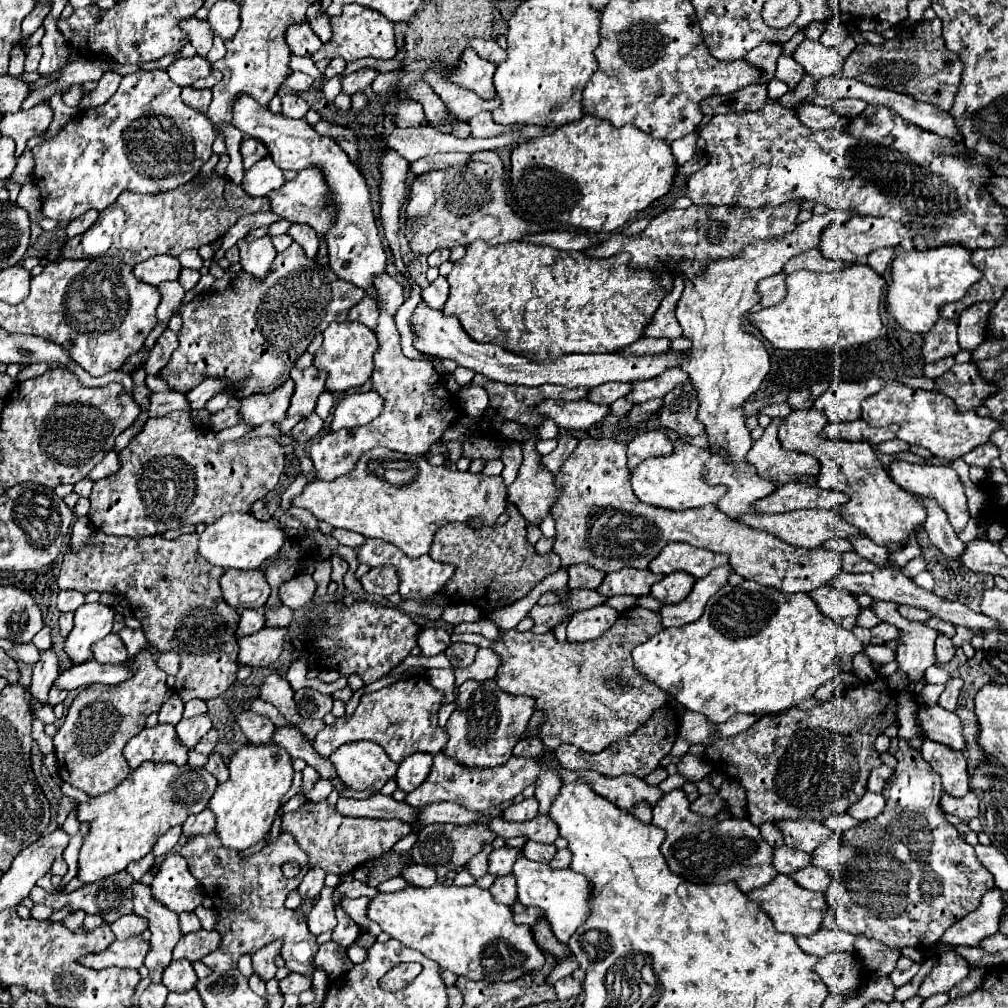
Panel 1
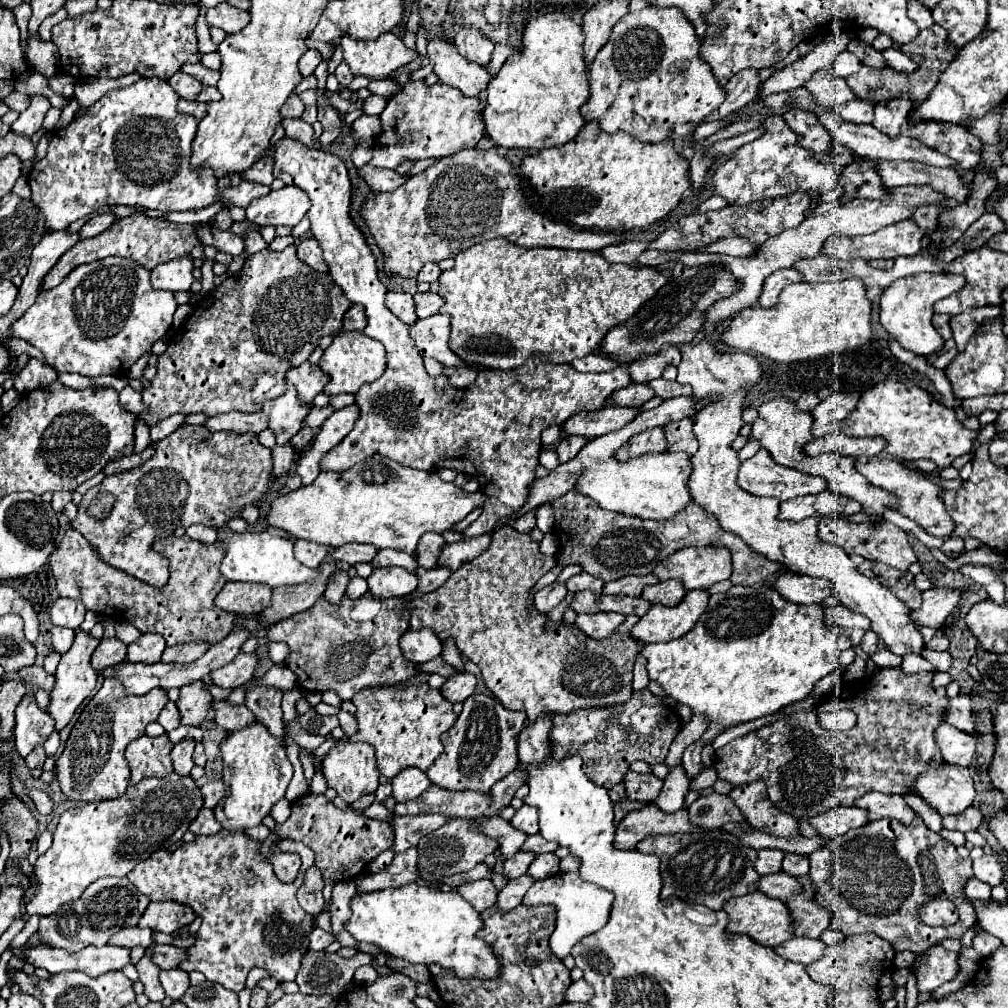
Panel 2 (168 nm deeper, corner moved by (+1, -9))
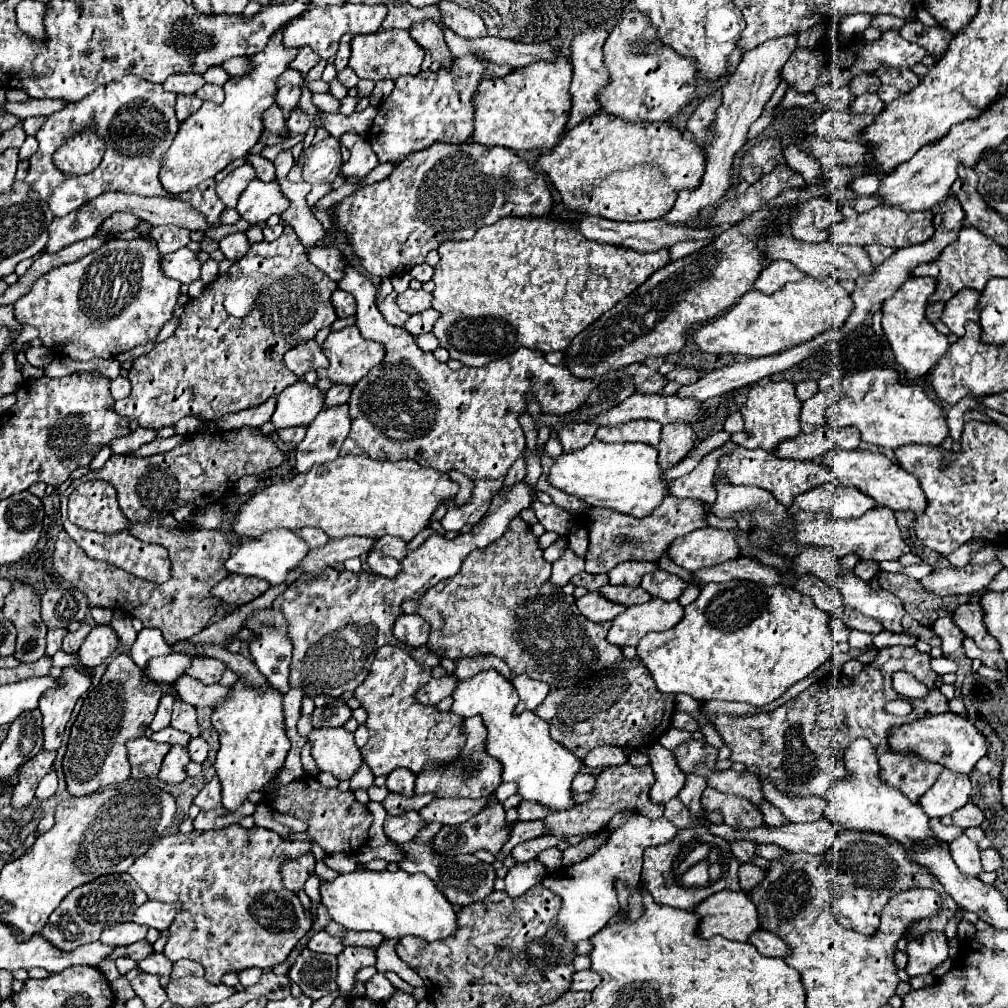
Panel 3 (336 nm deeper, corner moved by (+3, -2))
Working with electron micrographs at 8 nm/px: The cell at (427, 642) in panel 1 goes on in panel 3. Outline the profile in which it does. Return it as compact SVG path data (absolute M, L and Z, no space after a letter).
M401 614L395 622L395 628L393 628L393 634L399 642L405 642L409 644L411 648L419 648L419 646L425 646L427 644L427 638L429 638L429 624L417 616L417 614Z

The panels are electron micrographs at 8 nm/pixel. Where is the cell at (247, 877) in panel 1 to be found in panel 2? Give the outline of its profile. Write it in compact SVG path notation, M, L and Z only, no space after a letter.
M223 829L217 835L209 835L209 837L199 835L191 843L181 843L175 851L161 847L147 861L139 863L127 875L127 879L151 901L177 901L187 905L189 909L193 909L197 917L201 917L201 927L195 935L195 943L187 949L187 959L179 963L179 969L201 971L207 977L207 981L219 983L225 989L235 993L239 993L245 987L247 973L253 967L267 969L271 977L275 977L281 983L295 981L295 975L301 965L301 957L307 953L307 947L309 947L307 939L313 931L313 915L305 913L295 899L295 891L301 887L305 871L315 863L313 851L303 843L283 839L277 851L299 853L301 869L293 883L281 883L275 877L273 865L269 863L269 859L259 851L261 845L263 845L261 841L247 837L245 833L239 833L239 831L231 833Z

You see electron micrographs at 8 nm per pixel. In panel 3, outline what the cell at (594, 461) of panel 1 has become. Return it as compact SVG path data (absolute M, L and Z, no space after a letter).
M667 496L661 506L647 518L635 518L625 516L621 512L613 512L609 508L589 508L589 512L583 516L585 528L589 532L589 550L587 550L587 562L585 570L589 574L607 574L617 564L637 560L637 562L657 562L661 554L667 550L667 546L693 530L705 528L707 524L707 504L697 498L677 498Z

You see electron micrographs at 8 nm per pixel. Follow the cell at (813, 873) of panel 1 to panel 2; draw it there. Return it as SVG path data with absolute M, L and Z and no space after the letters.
M779 871L779 873L773 873L773 875L763 875L757 881L757 891L761 891L767 897L781 899L781 901L785 901L789 895L793 895L801 889L803 887L797 883L797 879L787 875L785 871Z

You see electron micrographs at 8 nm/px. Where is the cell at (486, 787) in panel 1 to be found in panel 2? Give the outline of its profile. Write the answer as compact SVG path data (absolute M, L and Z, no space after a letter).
M429 787L419 799L397 803L395 815L419 815L419 813L443 813L449 817L469 817L477 819L487 809L489 795L479 795L477 791L441 791L439 787Z

